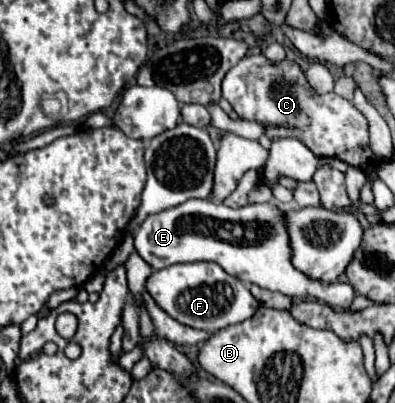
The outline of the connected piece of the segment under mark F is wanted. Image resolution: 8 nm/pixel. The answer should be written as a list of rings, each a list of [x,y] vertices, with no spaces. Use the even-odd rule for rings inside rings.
[[[205,261],[179,263],[173,267],[165,267],[161,271],[153,271],[147,283],[147,291],[157,301],[157,305],[163,311],[167,311],[173,319],[187,327],[209,333],[251,319],[259,307],[257,299],[249,293],[249,289],[245,289],[245,285],[239,279],[227,275],[215,263]]]

